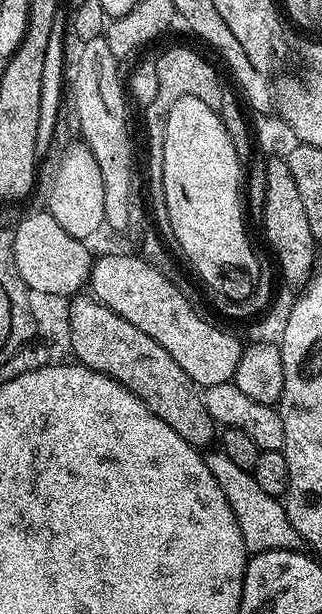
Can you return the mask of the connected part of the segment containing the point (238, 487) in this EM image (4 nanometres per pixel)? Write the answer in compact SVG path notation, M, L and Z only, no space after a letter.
M210 450L205 453L208 470L212 470L212 478L220 490L224 490L224 498L228 498L228 506L232 506L232 514L236 514L236 522L240 526L240 534L244 538L247 553L267 552L281 548L297 549L303 543L302 535L288 522L286 505L279 497L264 494L260 486L256 486L254 477L248 470L240 470L220 450Z

